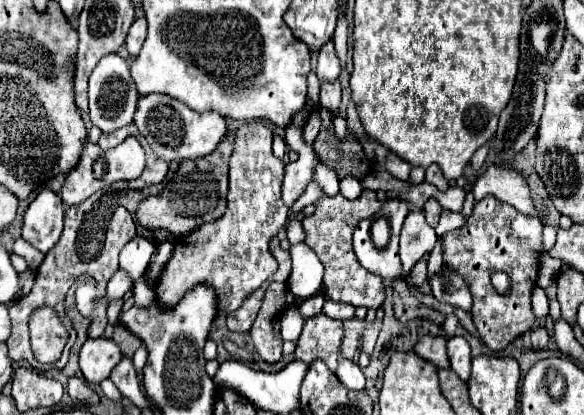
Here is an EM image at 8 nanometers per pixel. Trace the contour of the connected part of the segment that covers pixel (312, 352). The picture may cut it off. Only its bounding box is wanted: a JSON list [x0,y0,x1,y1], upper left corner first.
[295,312,343,372]

